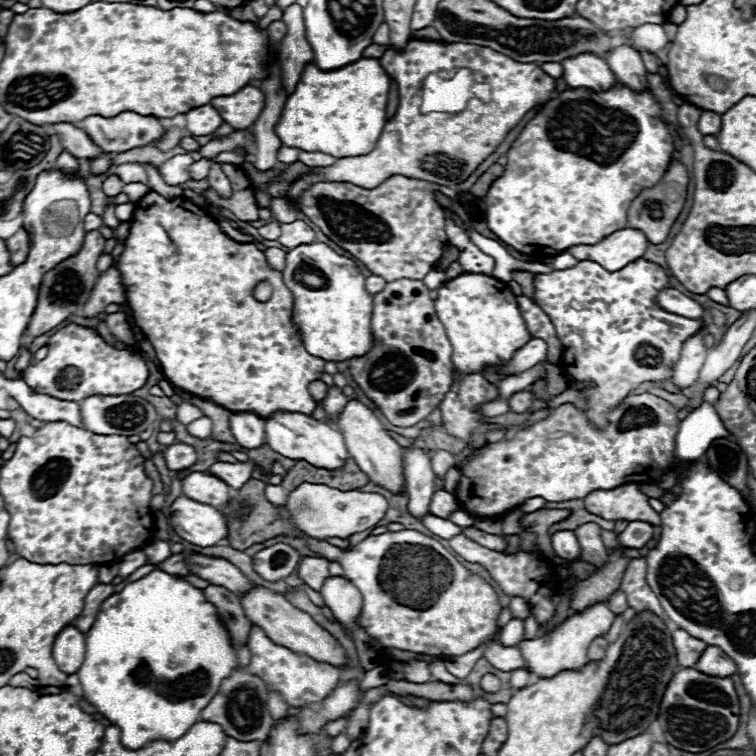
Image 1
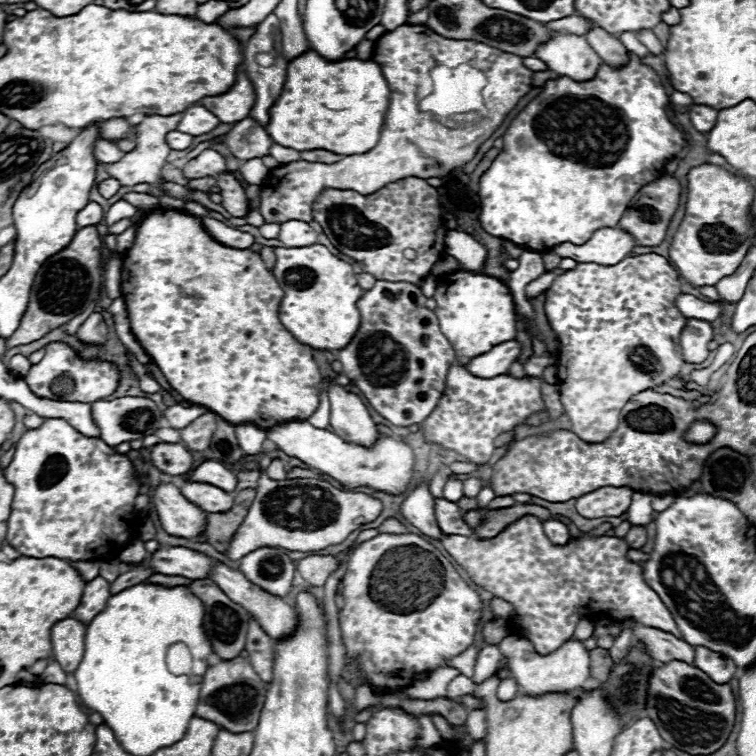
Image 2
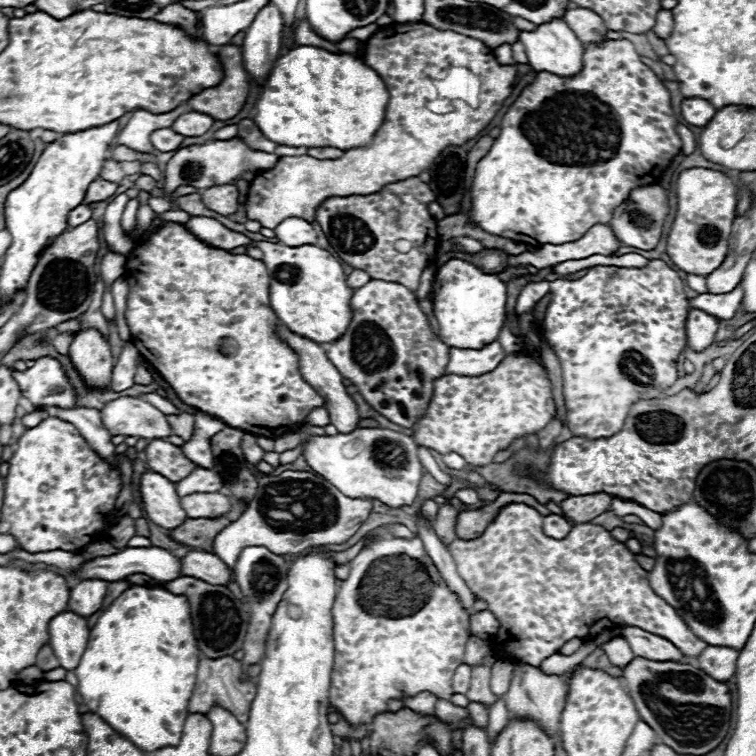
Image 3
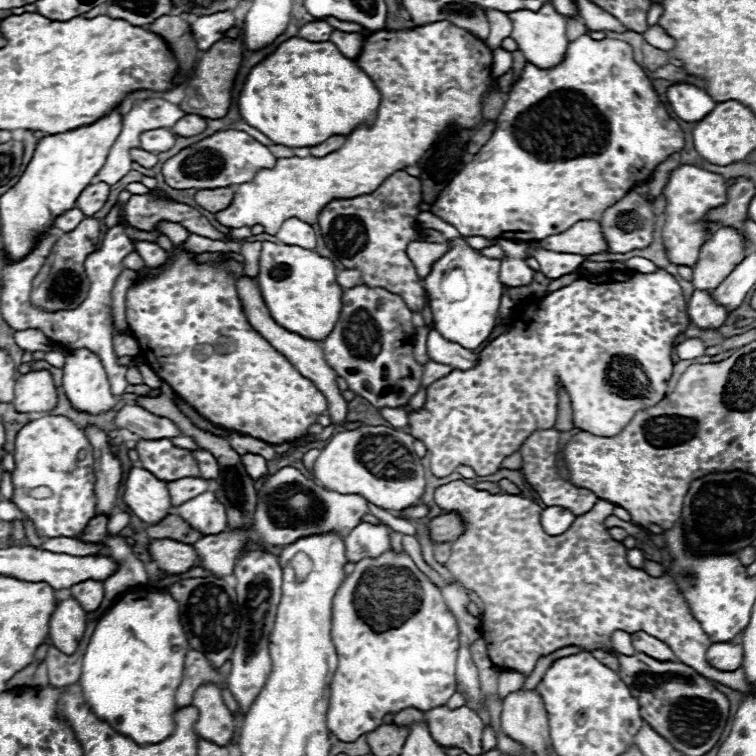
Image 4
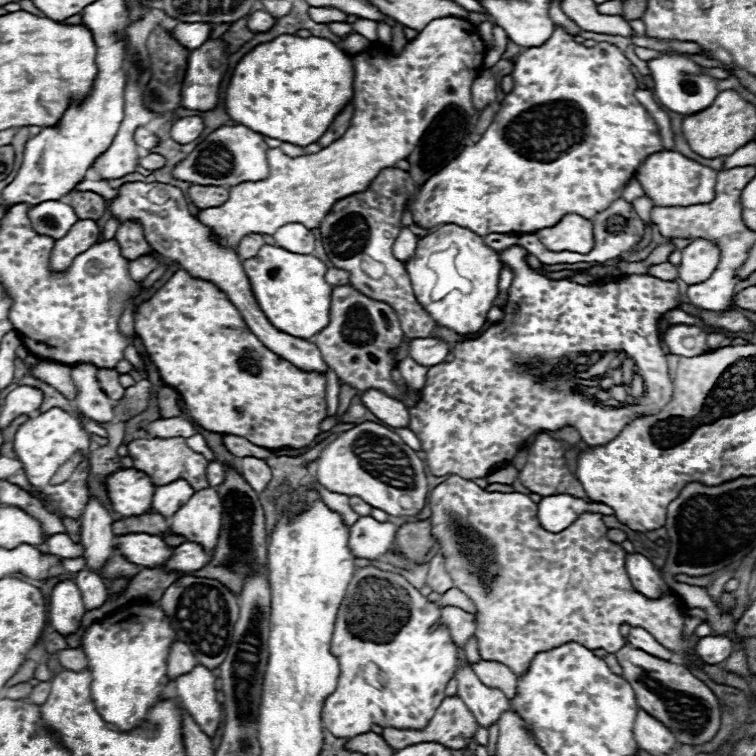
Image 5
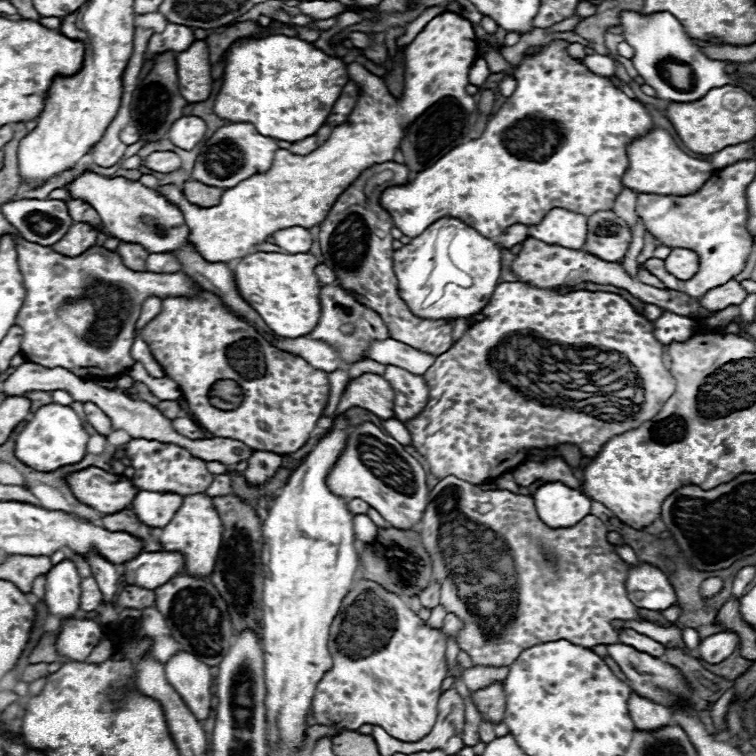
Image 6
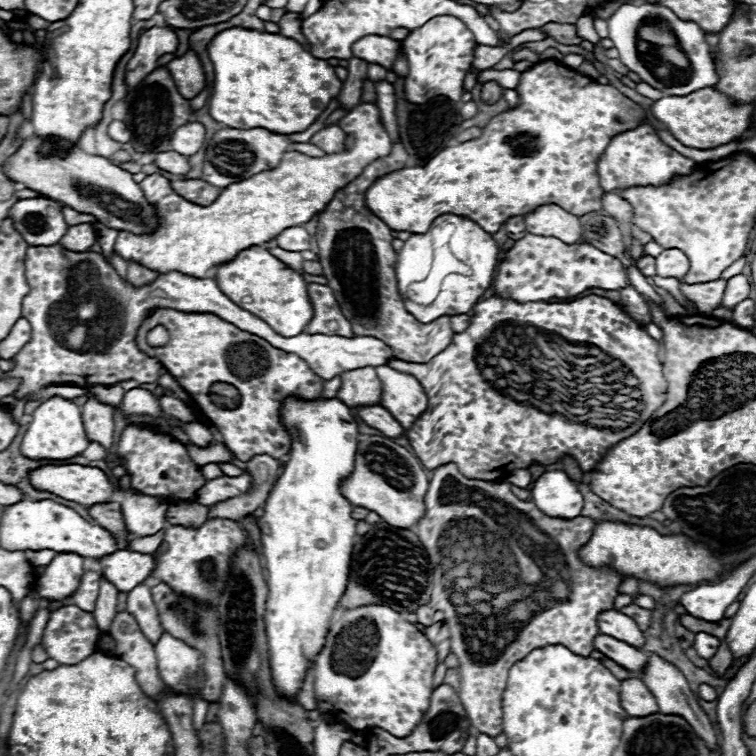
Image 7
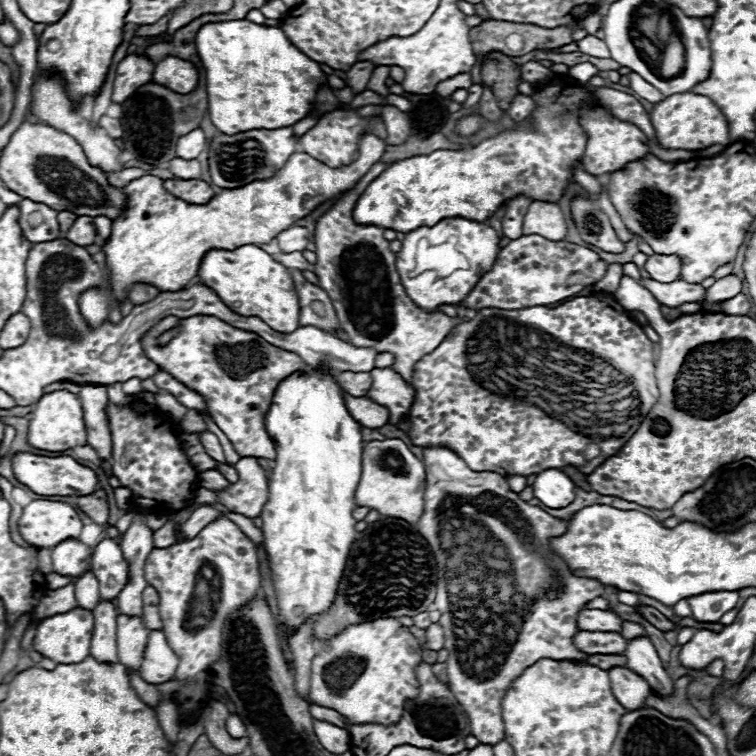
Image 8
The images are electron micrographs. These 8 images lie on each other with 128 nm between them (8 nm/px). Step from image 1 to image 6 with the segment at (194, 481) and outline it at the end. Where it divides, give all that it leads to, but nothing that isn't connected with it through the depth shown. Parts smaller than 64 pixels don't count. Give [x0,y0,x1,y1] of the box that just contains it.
[160,494,222,578]

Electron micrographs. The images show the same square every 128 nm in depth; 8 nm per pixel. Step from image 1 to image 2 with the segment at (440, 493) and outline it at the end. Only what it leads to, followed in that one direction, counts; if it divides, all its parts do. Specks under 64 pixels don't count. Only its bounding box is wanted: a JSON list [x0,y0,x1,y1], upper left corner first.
[434,498,474,536]

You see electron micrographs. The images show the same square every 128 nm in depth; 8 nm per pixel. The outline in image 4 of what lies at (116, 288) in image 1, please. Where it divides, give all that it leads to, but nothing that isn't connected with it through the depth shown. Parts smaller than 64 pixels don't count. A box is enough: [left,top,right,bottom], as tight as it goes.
[62,350,116,414]

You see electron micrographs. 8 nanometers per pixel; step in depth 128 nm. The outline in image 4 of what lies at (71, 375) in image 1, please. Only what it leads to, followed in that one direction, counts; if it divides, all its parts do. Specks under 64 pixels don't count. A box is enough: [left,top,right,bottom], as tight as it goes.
[12,370,58,412]

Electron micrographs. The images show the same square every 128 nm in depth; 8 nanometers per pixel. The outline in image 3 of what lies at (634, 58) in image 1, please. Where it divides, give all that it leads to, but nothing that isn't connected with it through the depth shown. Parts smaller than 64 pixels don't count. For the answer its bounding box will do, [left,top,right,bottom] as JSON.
[564,6,606,44]

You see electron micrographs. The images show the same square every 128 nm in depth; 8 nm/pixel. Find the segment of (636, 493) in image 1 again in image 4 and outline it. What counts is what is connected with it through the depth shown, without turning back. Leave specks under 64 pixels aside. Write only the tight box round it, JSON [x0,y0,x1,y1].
[520,428,600,516]

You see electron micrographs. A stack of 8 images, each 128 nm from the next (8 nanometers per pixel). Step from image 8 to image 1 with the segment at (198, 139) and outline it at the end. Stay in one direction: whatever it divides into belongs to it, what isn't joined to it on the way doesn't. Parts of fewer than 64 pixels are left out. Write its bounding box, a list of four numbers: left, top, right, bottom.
[186,104,224,136]

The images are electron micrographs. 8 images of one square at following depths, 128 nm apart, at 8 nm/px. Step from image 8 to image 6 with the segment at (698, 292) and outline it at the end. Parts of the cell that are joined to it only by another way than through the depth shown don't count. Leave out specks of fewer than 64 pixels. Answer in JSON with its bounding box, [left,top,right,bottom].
[698,280,748,312]

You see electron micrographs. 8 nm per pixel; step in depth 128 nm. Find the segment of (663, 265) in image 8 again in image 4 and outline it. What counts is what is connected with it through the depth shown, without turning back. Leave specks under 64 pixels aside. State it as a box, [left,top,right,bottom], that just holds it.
[692,228,744,290]

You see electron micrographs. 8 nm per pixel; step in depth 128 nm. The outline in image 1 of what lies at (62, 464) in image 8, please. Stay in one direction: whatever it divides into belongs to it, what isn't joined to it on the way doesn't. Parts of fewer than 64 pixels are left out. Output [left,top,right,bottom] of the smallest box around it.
[170,496,226,546]

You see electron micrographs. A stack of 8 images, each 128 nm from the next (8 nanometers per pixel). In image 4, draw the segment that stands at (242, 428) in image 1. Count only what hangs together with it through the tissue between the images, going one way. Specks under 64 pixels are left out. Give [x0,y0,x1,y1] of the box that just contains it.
[242,454,268,480]

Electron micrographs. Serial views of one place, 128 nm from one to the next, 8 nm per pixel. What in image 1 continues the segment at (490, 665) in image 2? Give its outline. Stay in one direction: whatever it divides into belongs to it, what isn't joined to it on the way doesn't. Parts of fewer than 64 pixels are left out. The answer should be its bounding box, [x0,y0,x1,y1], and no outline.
[500,618,524,646]

